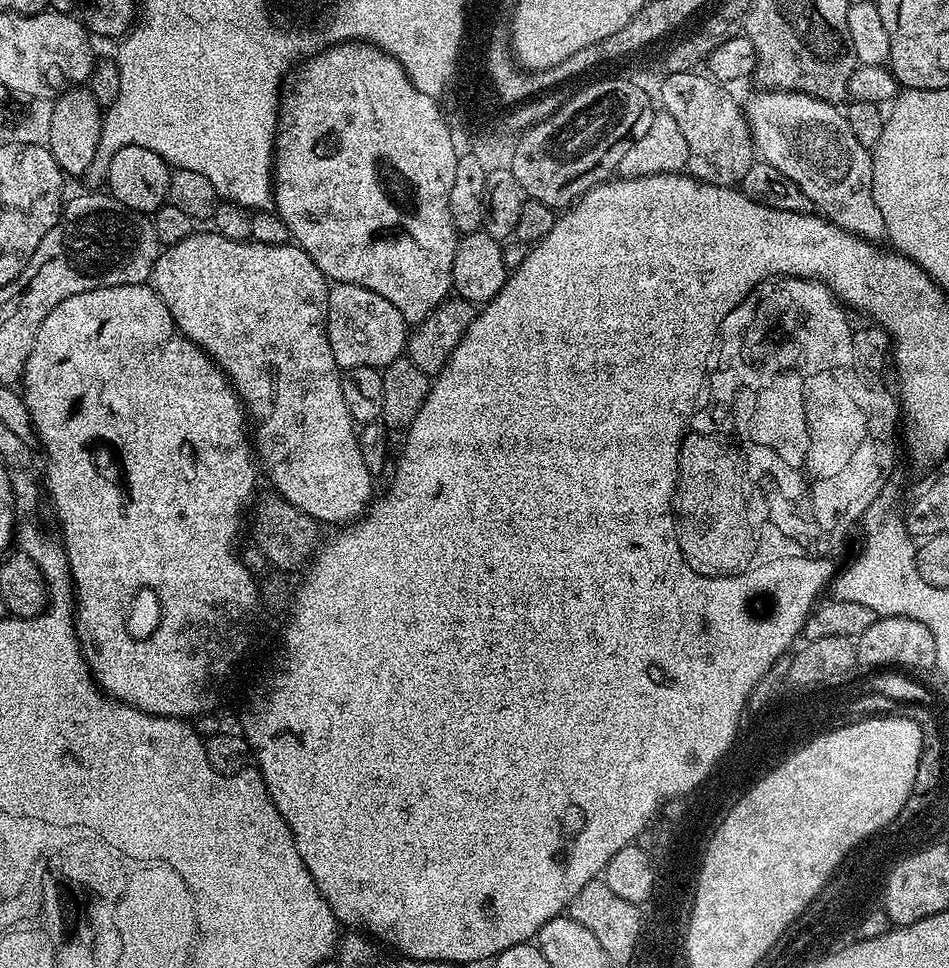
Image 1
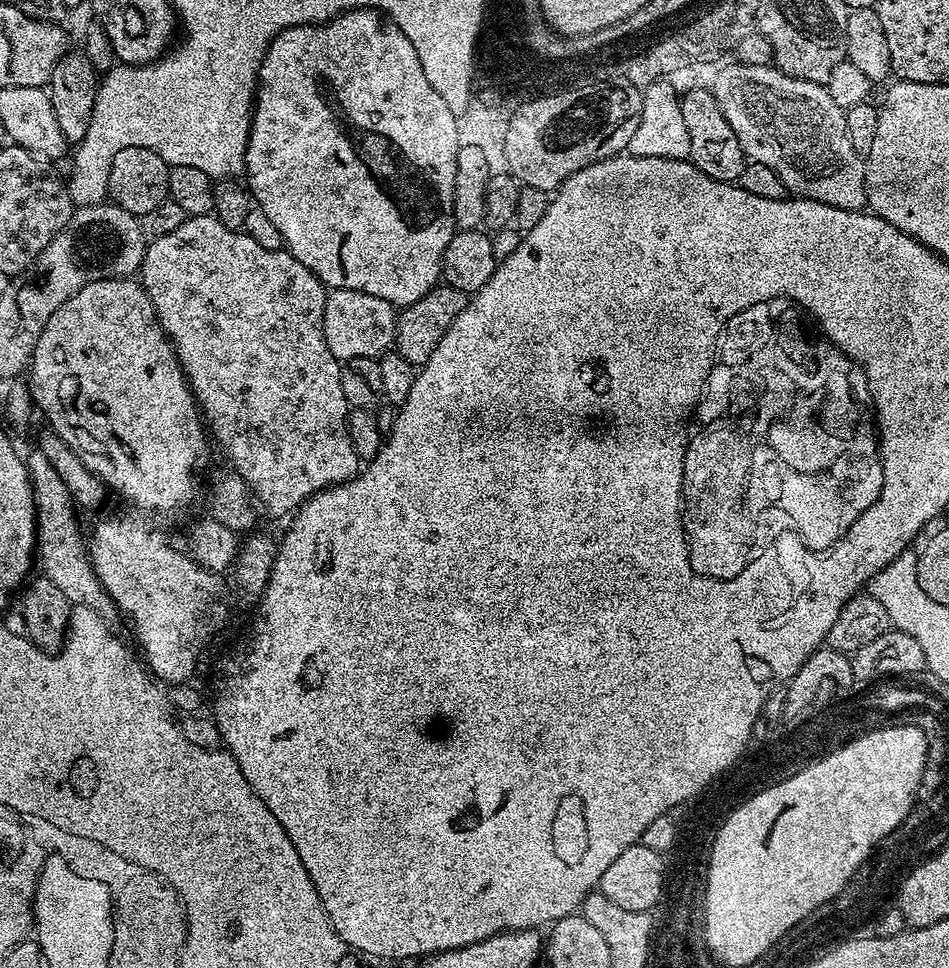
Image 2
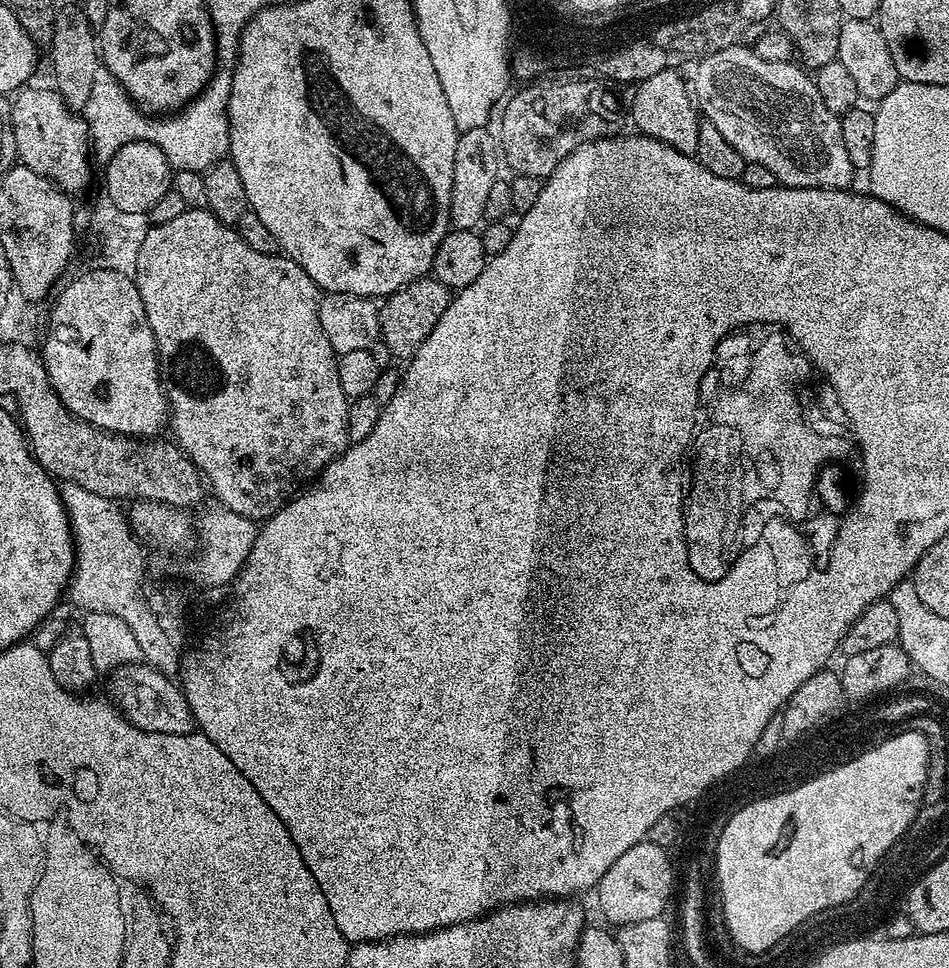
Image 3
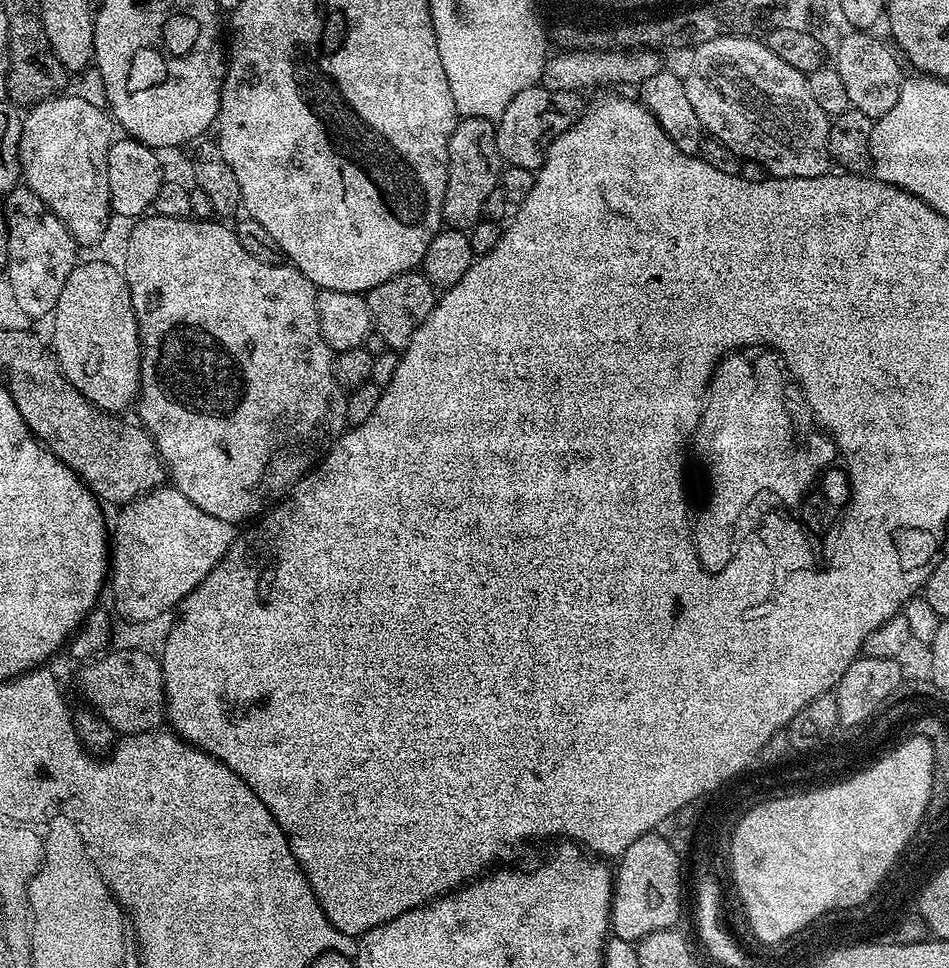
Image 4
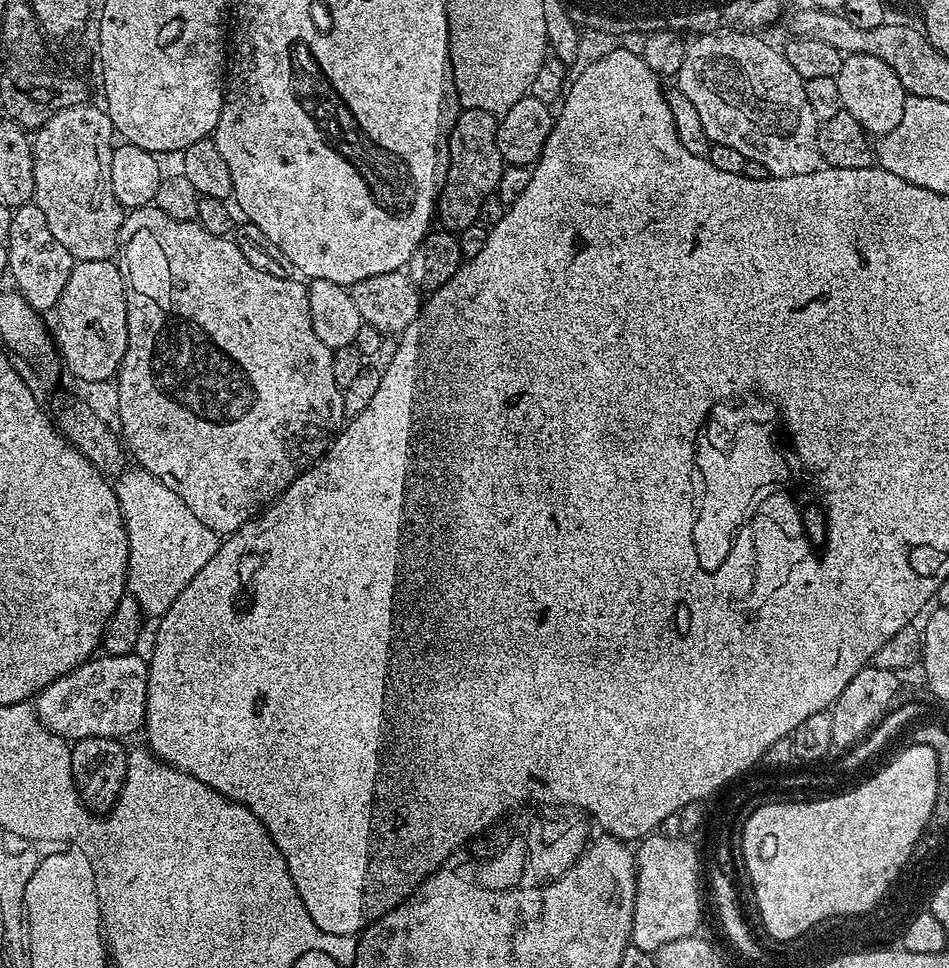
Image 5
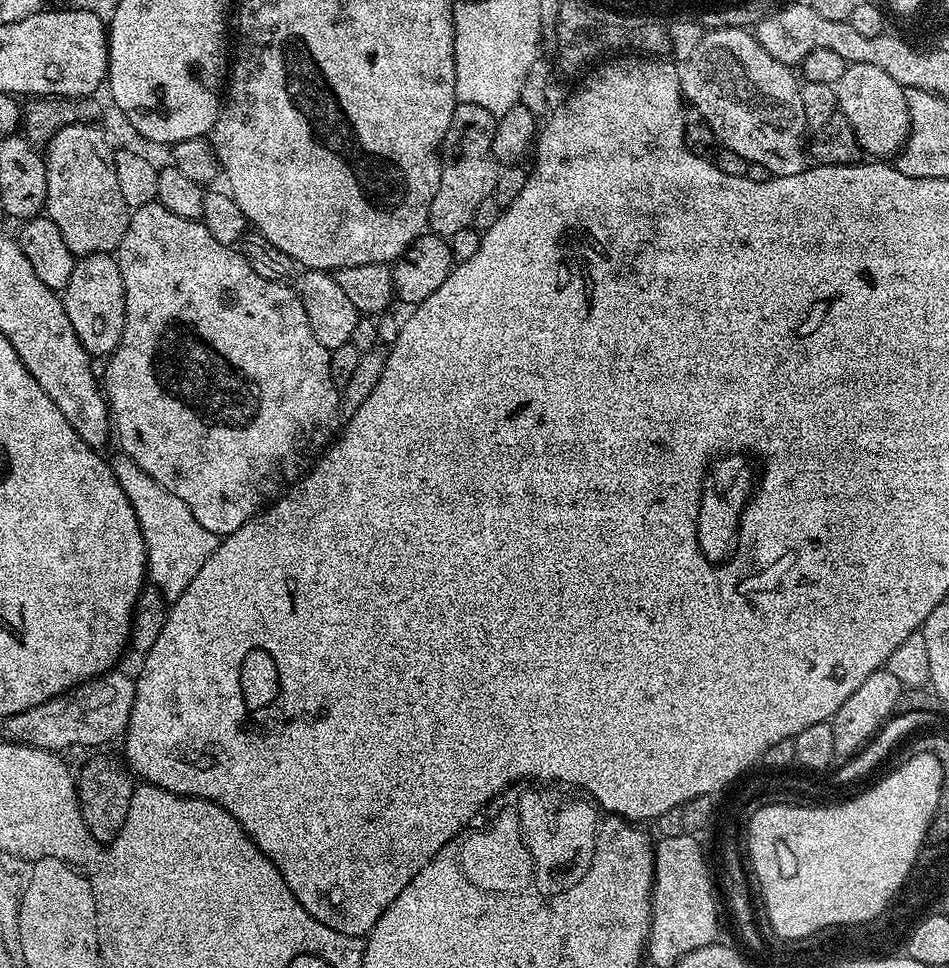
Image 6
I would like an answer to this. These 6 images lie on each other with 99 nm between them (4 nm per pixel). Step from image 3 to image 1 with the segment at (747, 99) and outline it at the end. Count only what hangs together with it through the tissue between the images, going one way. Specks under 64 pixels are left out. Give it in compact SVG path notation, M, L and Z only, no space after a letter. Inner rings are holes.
M756 90L743 105L744 114L752 131L752 142L759 159L763 163L774 166L774 170L782 170L790 182L808 199L809 205L824 219L832 221L840 228L861 236L863 240L883 241L886 237L886 222L882 222L882 214L878 210L878 202L874 202L872 189L872 153L854 138L848 125L848 117L840 112L831 100L820 100L805 92L777 92L775 90Z

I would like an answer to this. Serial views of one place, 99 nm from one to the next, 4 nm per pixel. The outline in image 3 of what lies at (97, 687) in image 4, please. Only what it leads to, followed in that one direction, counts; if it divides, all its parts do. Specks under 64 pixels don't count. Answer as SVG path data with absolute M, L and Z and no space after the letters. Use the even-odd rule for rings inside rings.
M129 662L111 669L108 680L110 699L134 726L154 734L187 736L196 728L196 719L184 697L184 689L173 677L145 662Z

